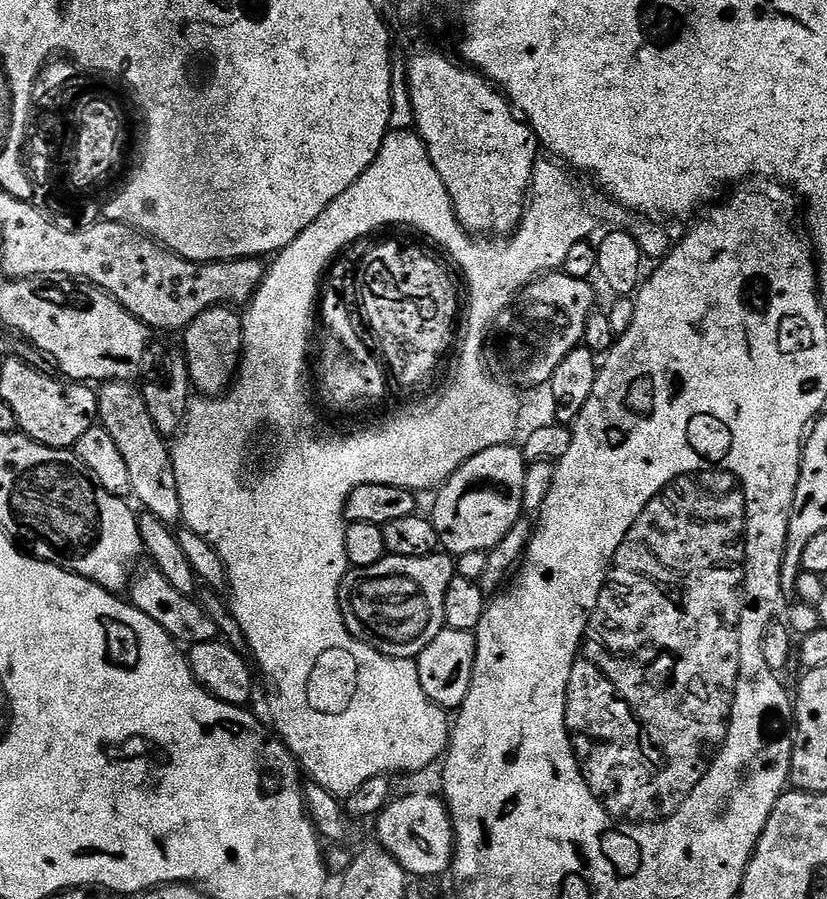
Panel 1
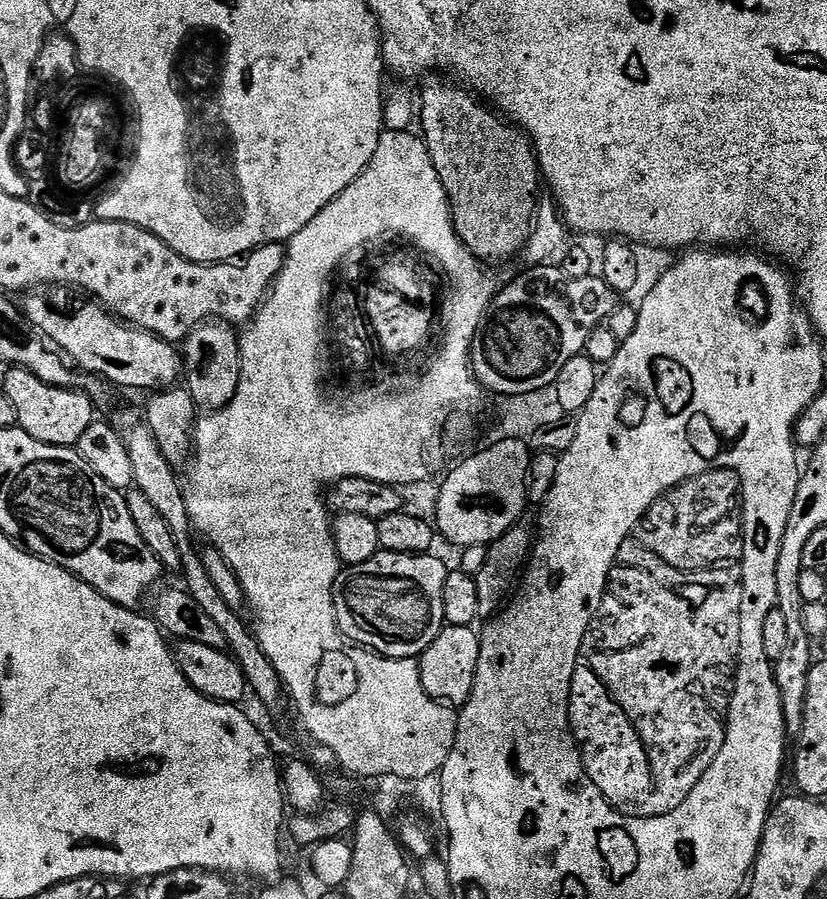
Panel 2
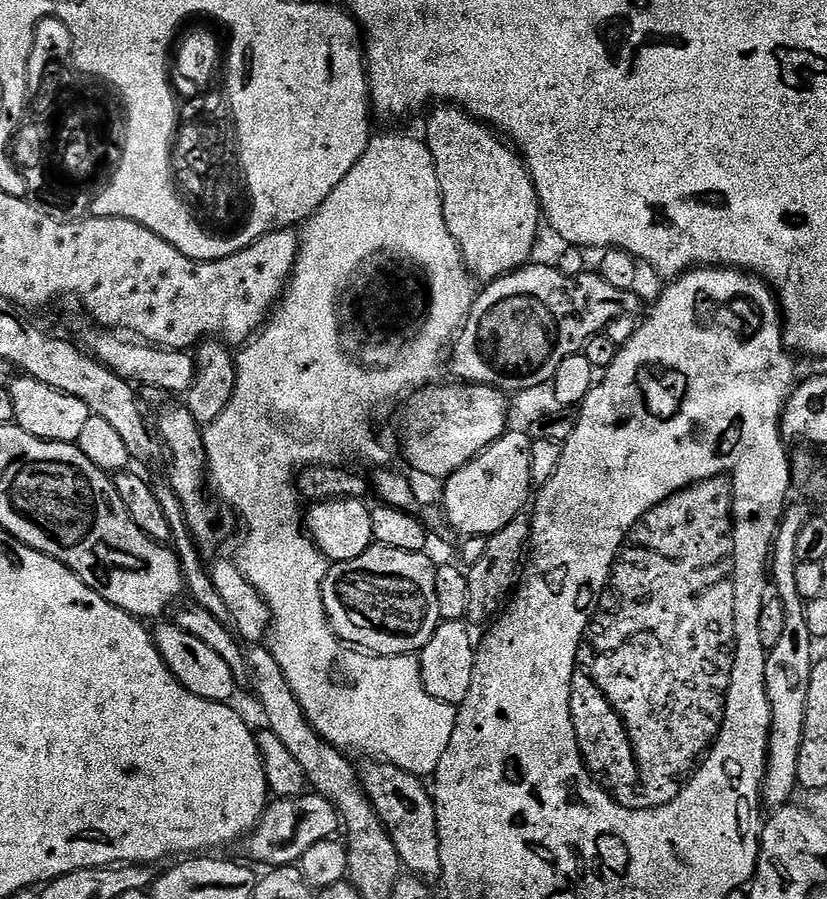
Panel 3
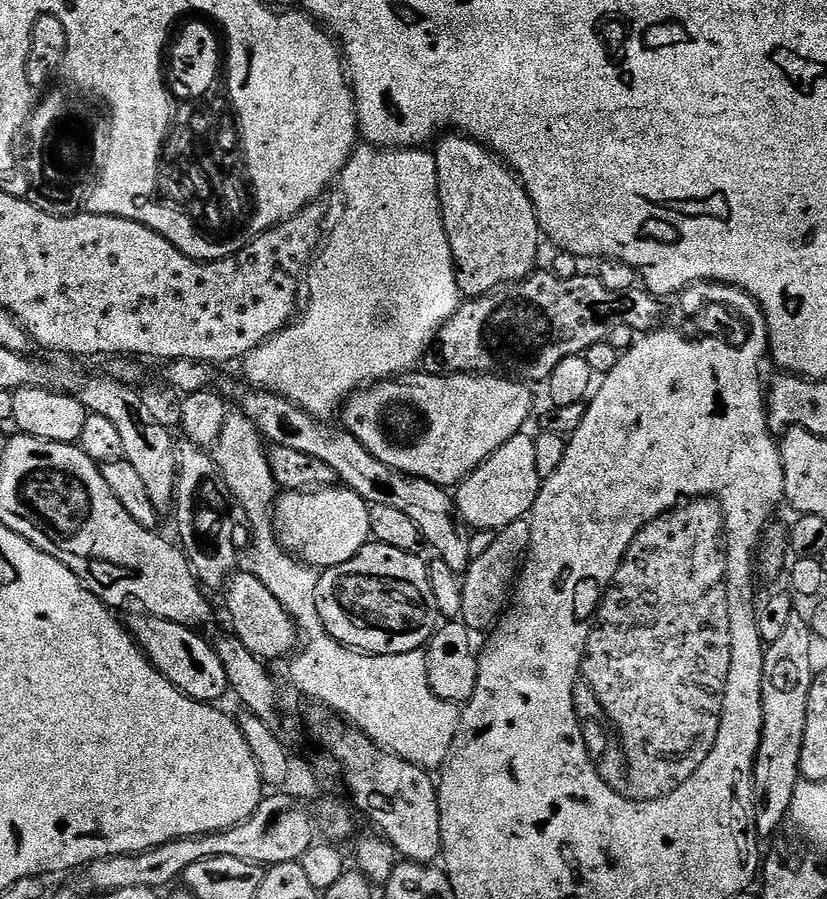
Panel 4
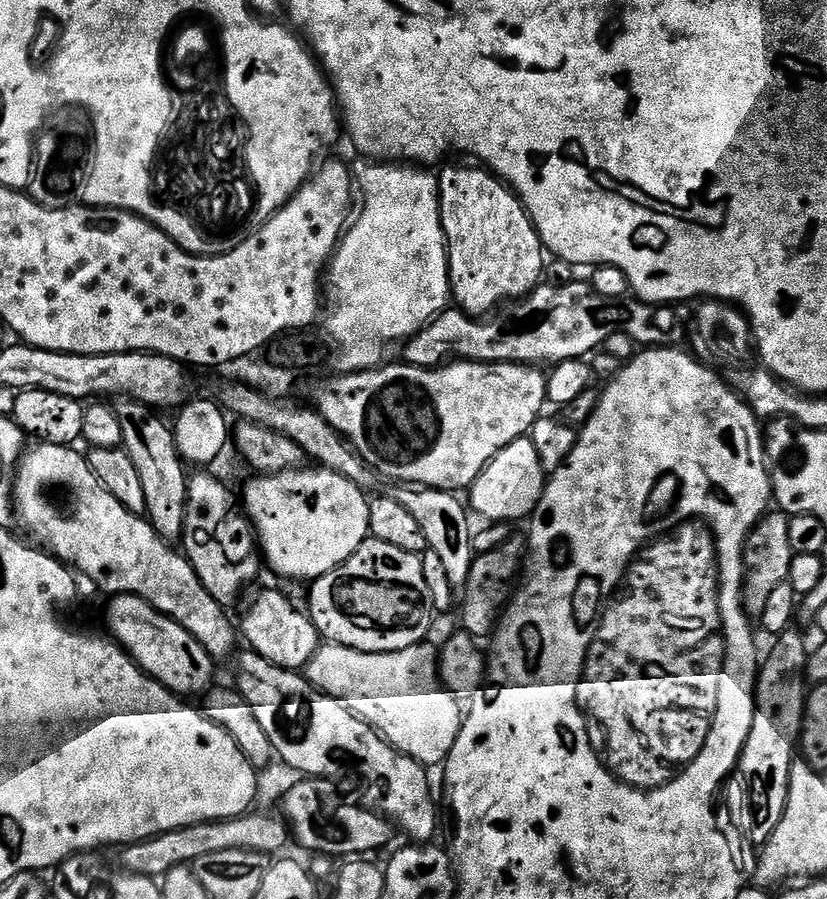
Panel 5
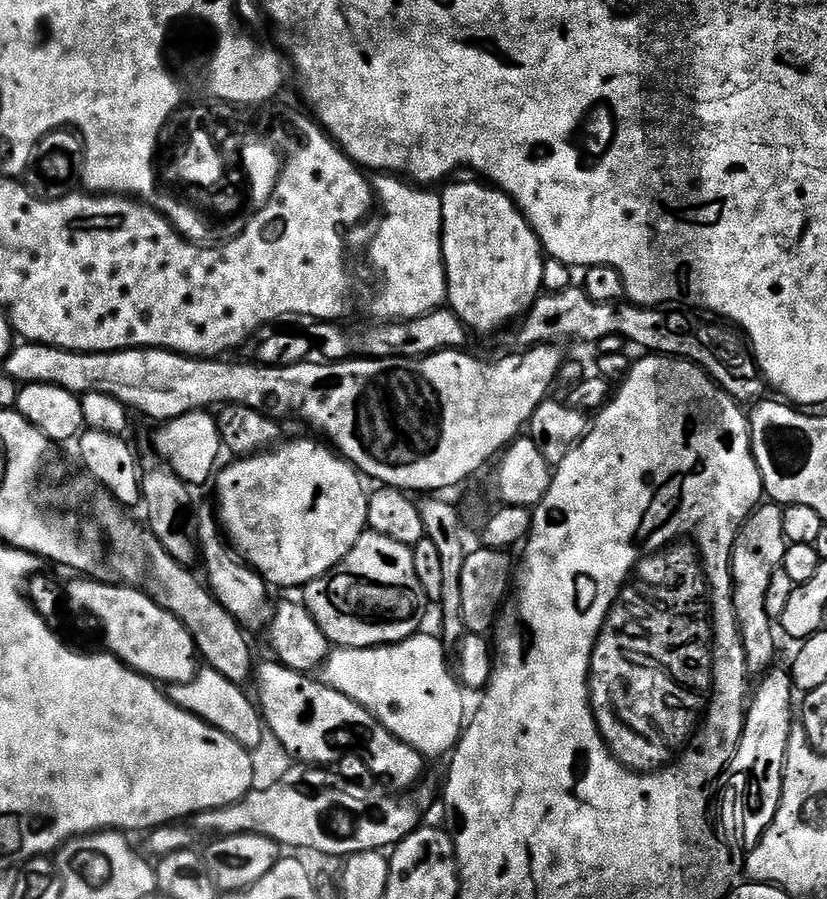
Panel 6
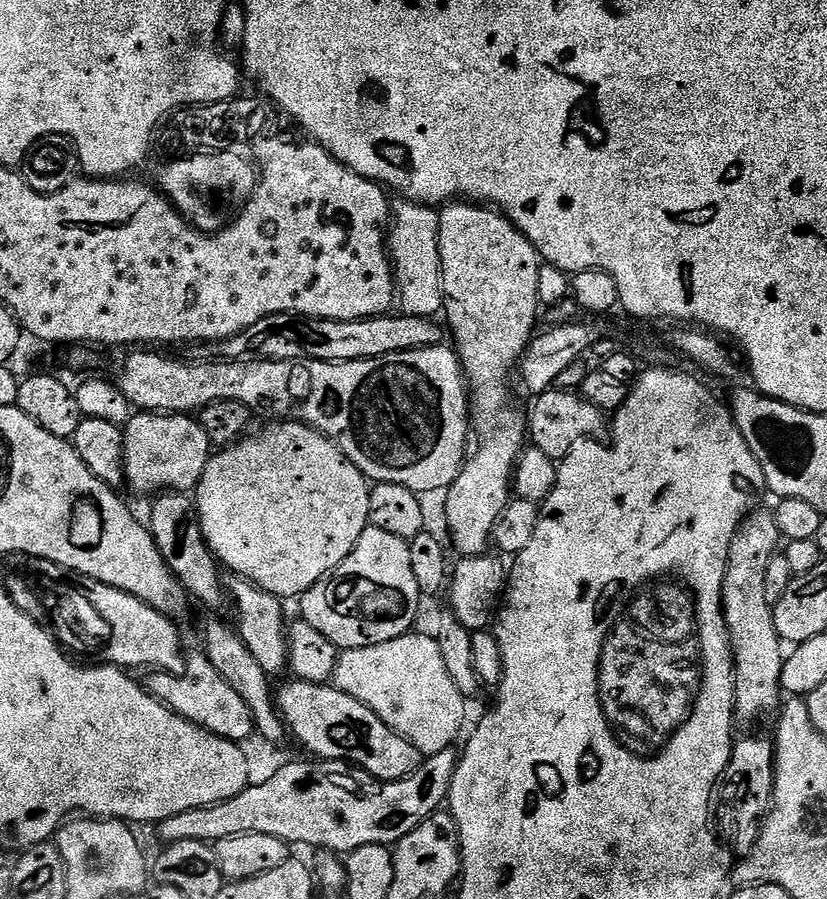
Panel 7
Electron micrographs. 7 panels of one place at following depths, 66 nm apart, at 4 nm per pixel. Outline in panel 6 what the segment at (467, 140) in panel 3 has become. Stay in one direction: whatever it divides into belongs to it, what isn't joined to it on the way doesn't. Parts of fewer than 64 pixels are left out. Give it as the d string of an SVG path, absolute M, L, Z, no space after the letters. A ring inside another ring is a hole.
M476 182L480 184L452 184L449 183L448 189L443 189L440 192L440 201L442 202L442 254L444 255L444 273L448 275L448 295L446 297L447 307L451 312L457 316L465 328L476 332L496 332L499 328L504 328L508 323L511 325L513 322L519 321L520 317L525 312L529 312L532 308L532 303L539 300L542 295L543 289L543 266L546 261L546 253L543 248L540 247L540 240L534 234L534 230L528 225L528 220L519 208L517 208L515 202L505 192L501 192L499 188L495 186L489 186L484 182Z

